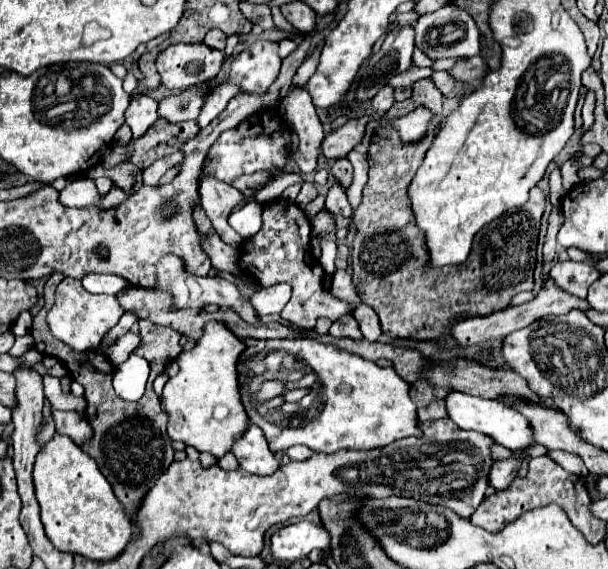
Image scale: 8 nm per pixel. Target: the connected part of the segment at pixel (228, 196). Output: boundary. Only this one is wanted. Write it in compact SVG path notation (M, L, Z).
M206 174L200 176L200 206L206 210L206 216L210 218L218 236L234 248L240 248L242 238L228 224L228 212L242 204L246 204L246 196L240 190L234 190L234 186L216 182Z

